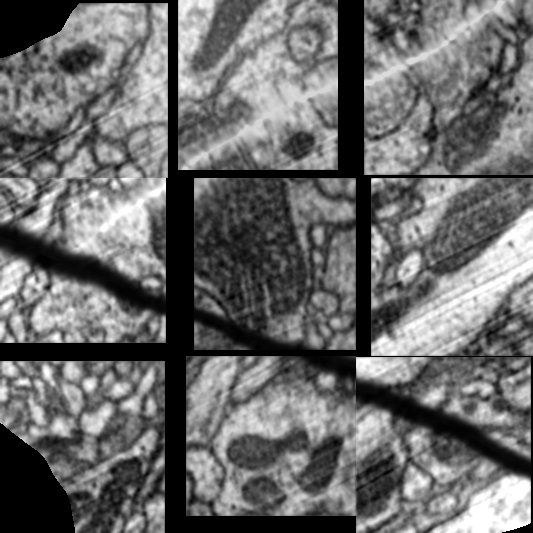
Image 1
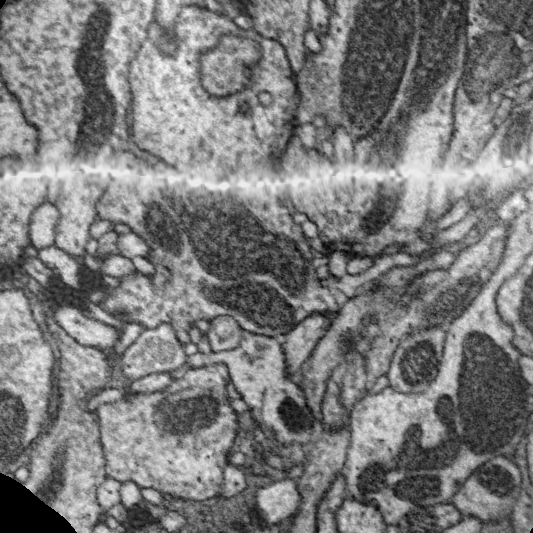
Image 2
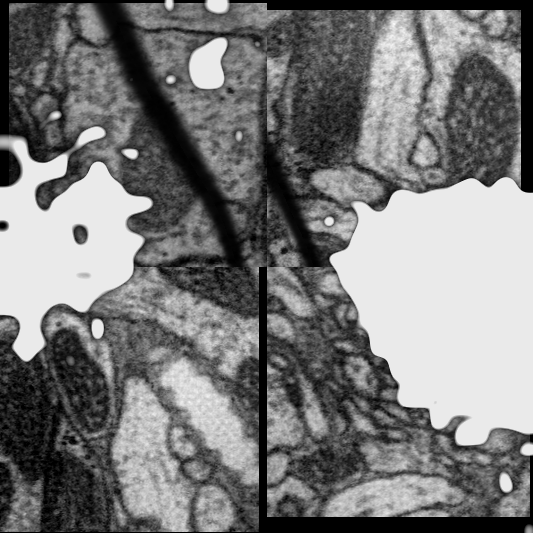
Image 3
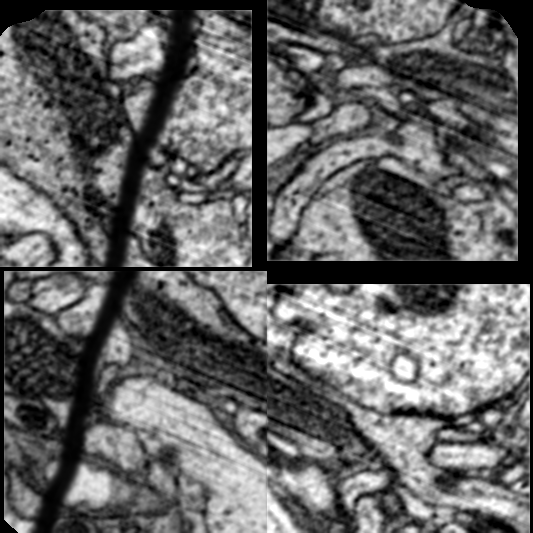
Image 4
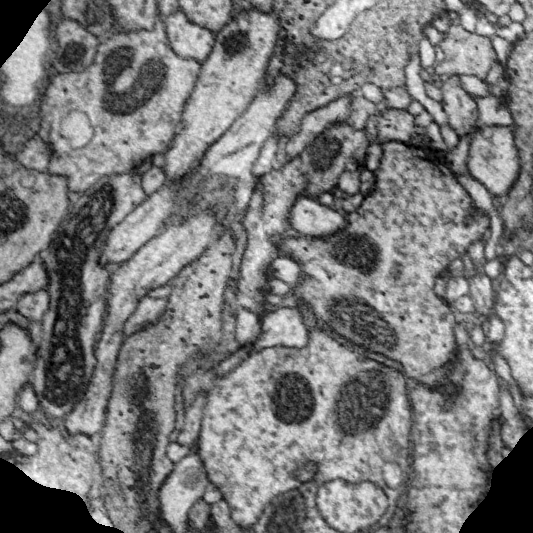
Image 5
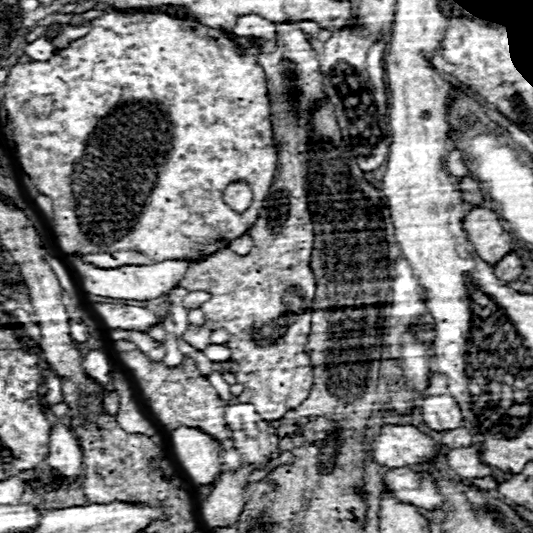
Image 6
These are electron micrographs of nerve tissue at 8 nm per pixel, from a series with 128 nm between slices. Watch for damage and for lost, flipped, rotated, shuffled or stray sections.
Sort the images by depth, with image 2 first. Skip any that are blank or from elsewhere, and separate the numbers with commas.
2, 1, 5, 4, 6, 3

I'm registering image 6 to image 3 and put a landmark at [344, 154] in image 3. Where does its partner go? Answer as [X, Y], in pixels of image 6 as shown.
[367, 406]

